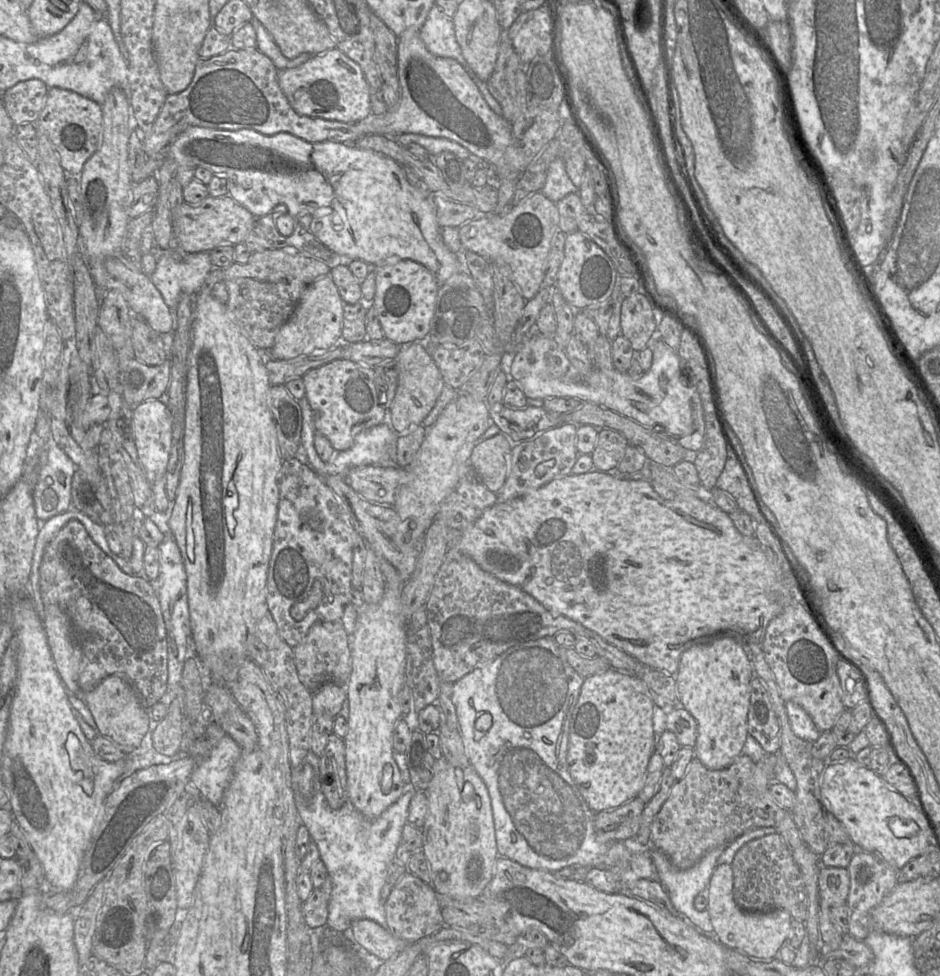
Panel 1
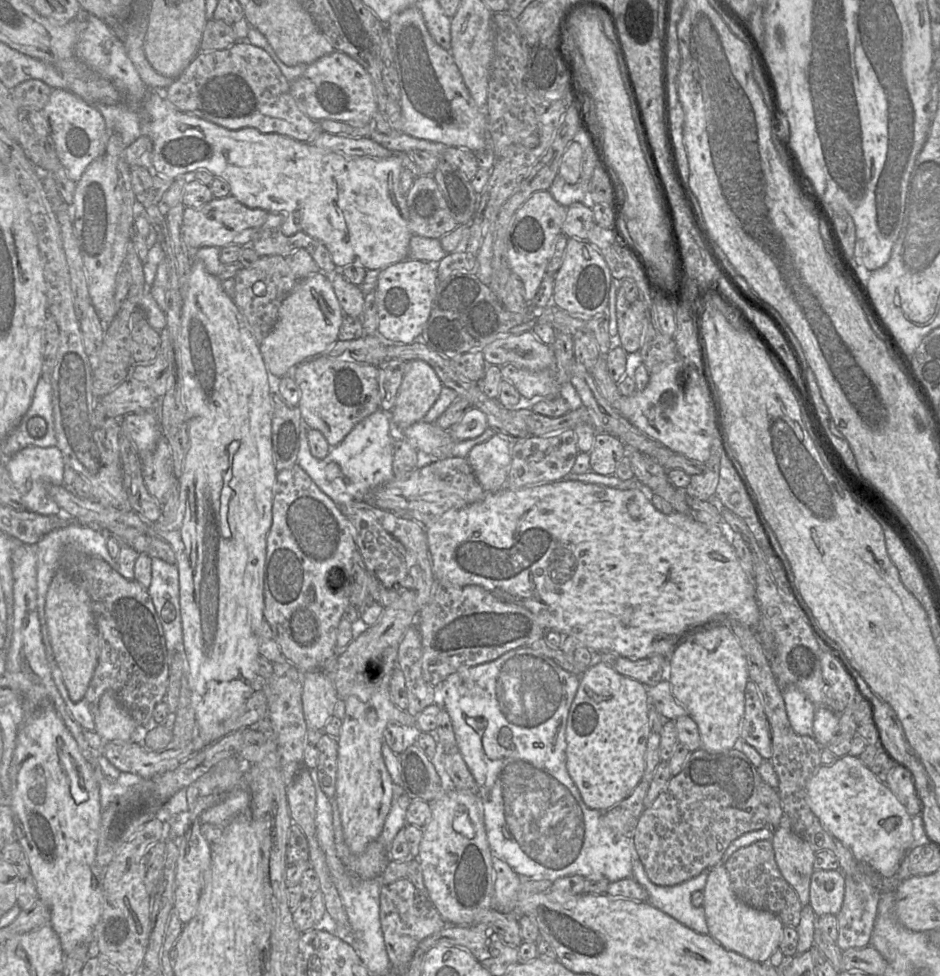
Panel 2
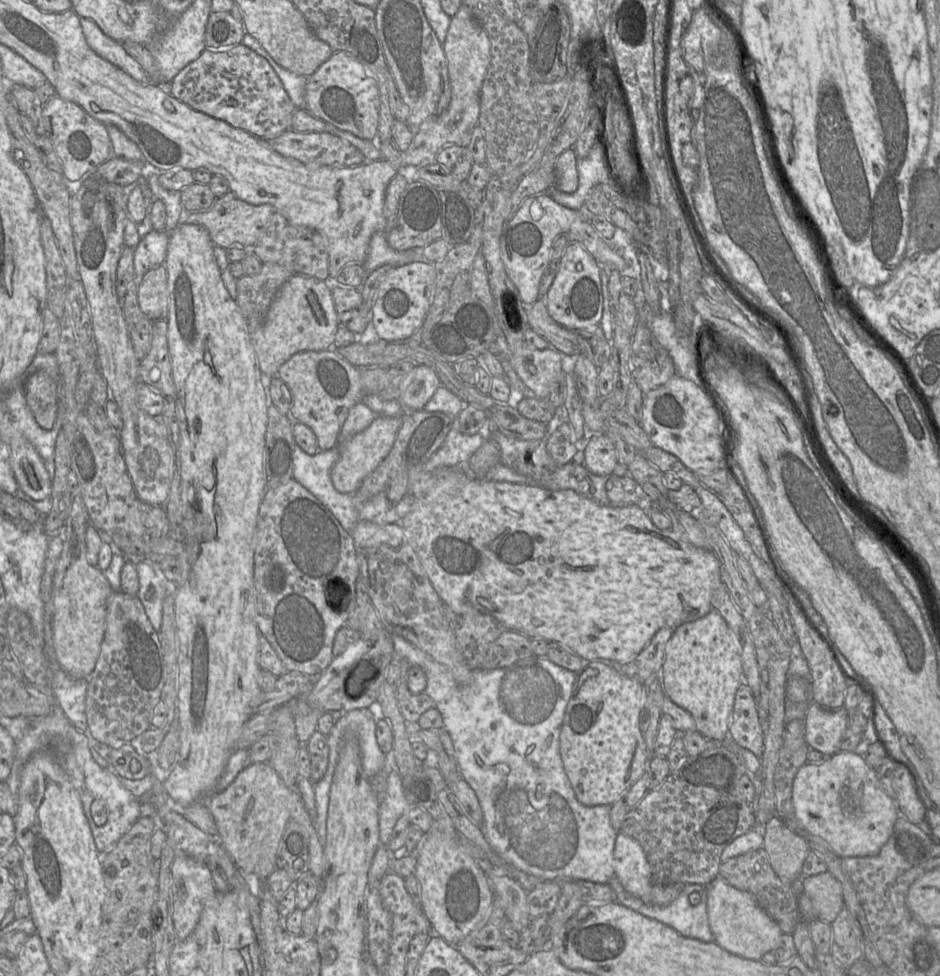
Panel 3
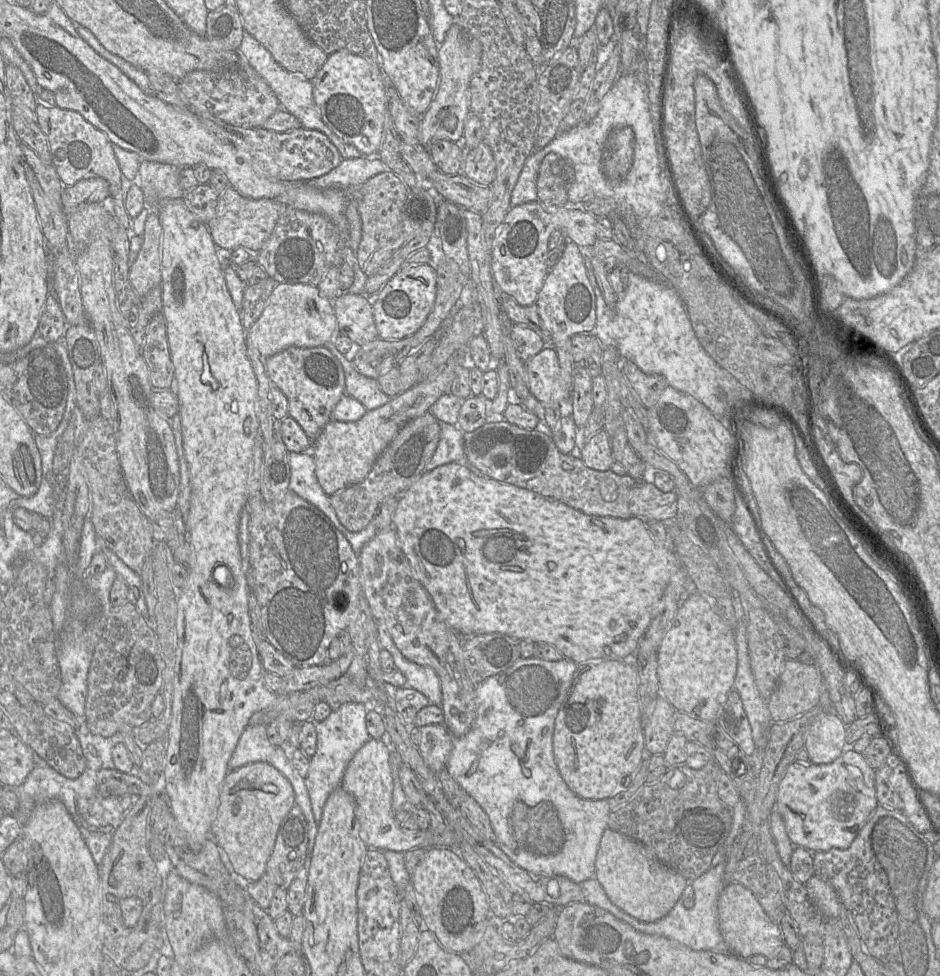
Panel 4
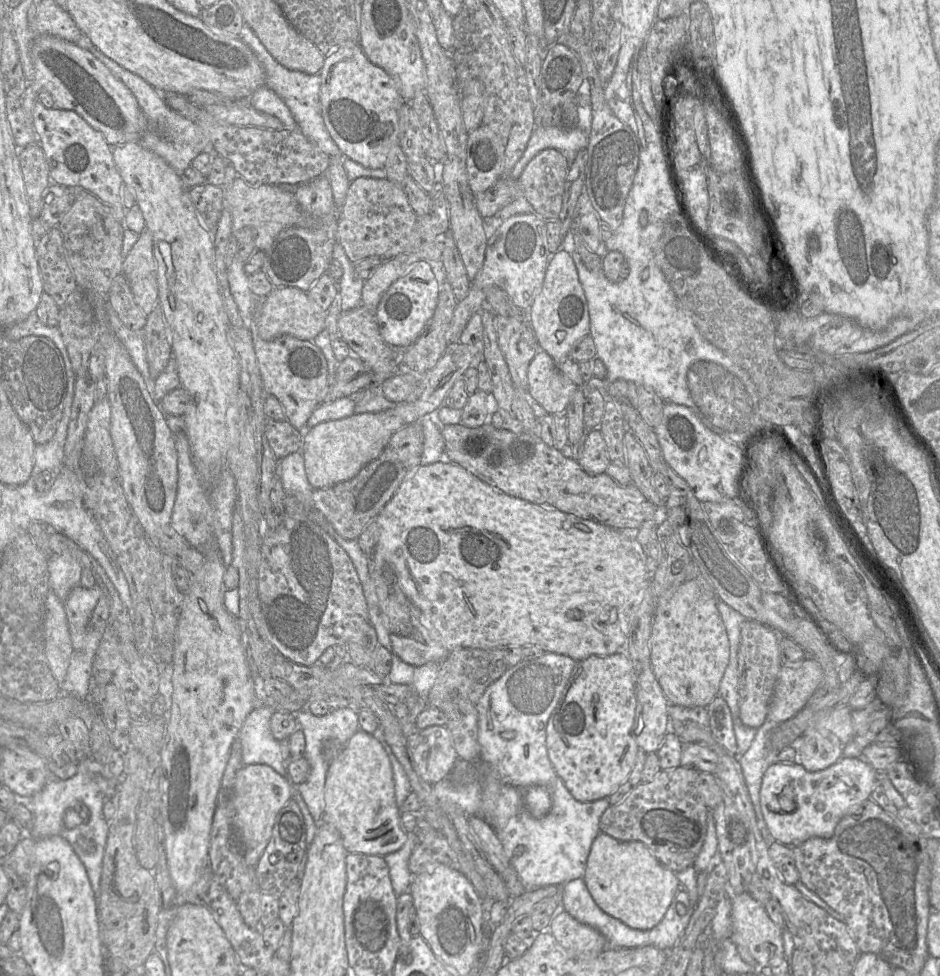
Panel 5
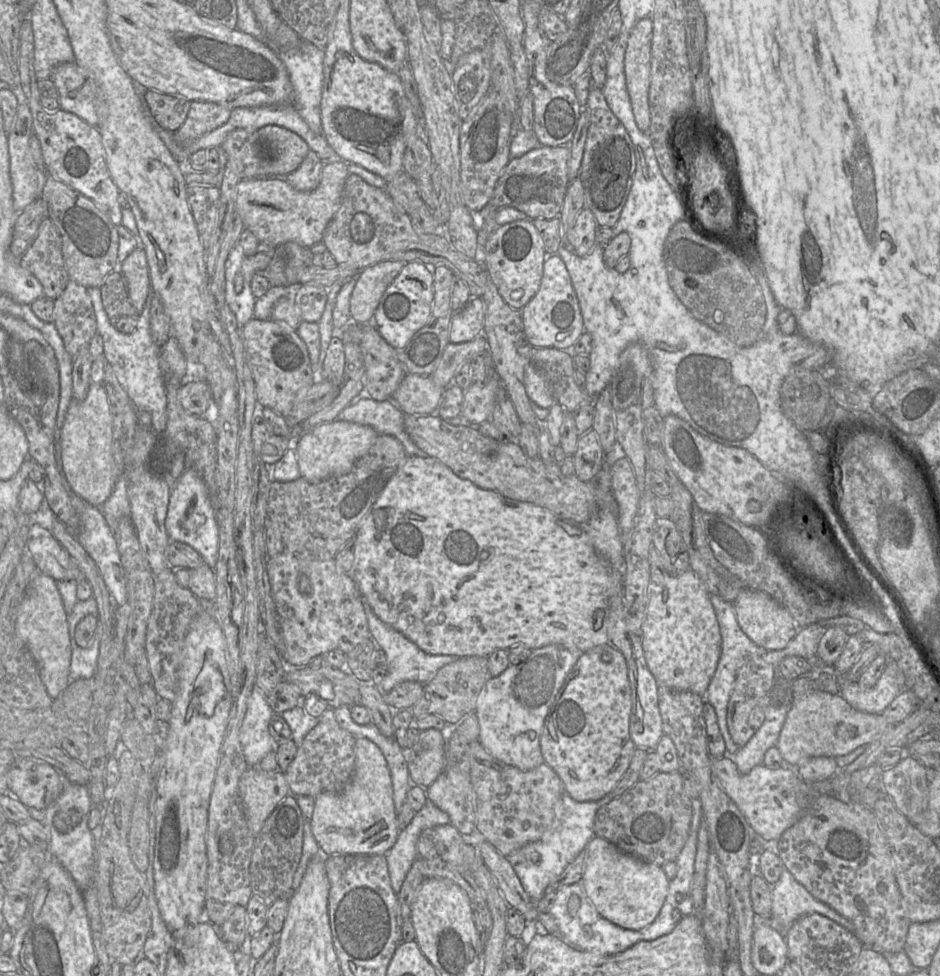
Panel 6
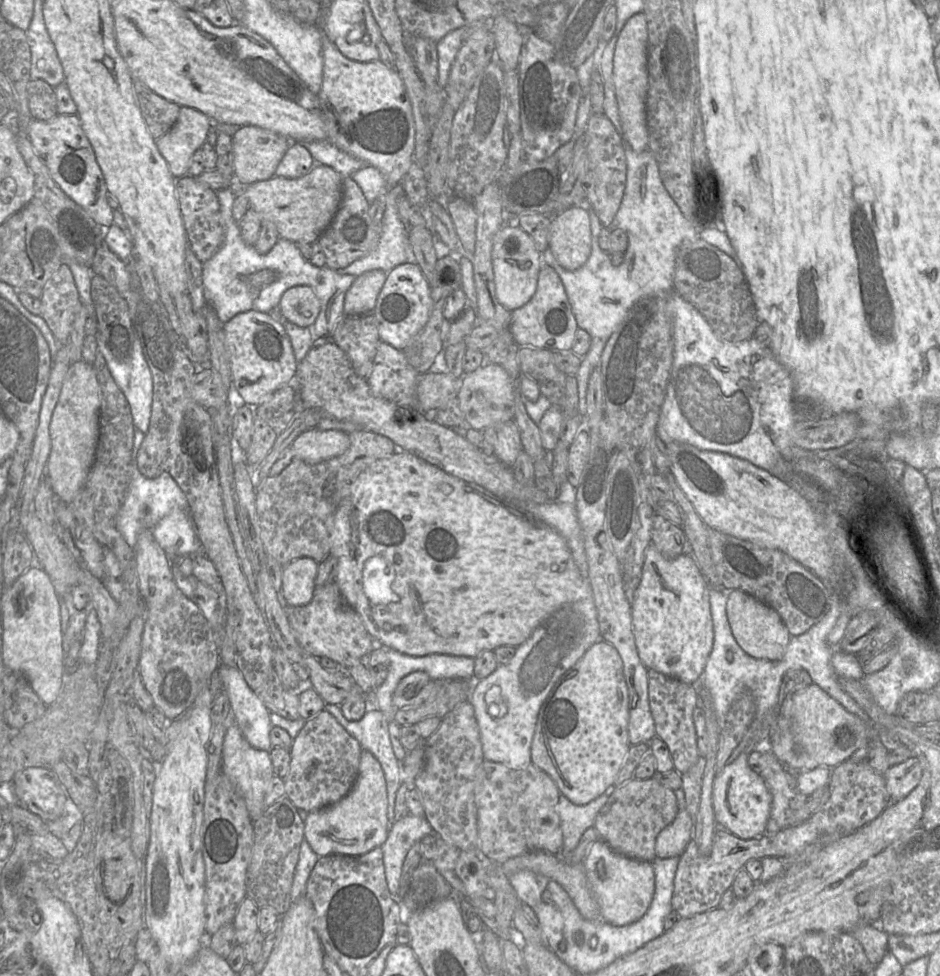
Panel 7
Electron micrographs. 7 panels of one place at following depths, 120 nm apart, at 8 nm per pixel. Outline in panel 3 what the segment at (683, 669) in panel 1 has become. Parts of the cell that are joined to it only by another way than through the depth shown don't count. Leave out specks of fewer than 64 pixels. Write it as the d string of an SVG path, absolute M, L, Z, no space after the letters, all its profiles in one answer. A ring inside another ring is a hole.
M711 609L704 617L683 623L673 630L665 647L660 681L665 695L693 716L697 731L704 737L719 743L729 737L730 715L736 692L743 683L743 667L737 638L716 610Z

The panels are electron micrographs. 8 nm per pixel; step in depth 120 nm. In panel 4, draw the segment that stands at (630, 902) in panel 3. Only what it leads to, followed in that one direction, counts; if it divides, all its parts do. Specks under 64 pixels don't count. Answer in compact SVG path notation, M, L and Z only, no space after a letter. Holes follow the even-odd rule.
M725 862L720 863L715 867L712 866L708 871L689 883L694 890L694 906L691 909L686 909L684 907L684 899L677 901L675 906L665 917L650 923L641 922L615 906L608 898L597 879L587 879L579 884L583 891L584 902L610 912L616 918L629 924L641 933L663 936L677 941L692 950L705 950L714 953L732 953L724 941L718 924L718 899L726 885L724 881L724 871Z

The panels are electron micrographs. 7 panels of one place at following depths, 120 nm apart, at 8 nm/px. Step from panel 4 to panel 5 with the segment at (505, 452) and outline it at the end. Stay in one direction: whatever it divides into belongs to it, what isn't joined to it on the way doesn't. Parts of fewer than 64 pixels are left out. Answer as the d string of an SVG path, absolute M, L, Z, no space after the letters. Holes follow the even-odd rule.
M490 423L469 428L462 424L449 424L441 428L445 444L445 455L449 461L456 463L483 482L497 487L504 493L528 502L554 507L560 511L580 518L593 520L608 527L638 529L645 521L652 519L657 507L649 502L642 492L633 484L620 485L607 473L590 475L586 473L573 458L565 457L554 447L528 432L513 433L495 428Z

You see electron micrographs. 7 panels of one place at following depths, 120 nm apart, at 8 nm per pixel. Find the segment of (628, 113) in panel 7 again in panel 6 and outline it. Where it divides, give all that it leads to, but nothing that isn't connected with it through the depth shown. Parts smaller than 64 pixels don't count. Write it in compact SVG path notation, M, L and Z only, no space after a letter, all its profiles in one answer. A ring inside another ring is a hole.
M641 19L631 31L625 52L626 86L637 127L647 132L650 126L649 88L651 74L653 22Z

